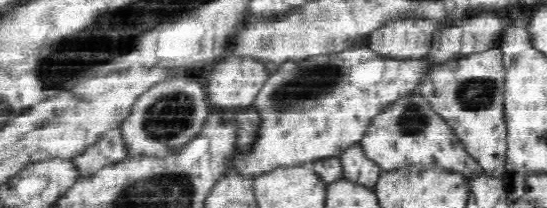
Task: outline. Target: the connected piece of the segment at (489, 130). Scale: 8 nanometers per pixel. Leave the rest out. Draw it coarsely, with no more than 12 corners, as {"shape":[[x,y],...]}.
{"shape":[[499,47],[434,64],[419,91],[505,179]]}

